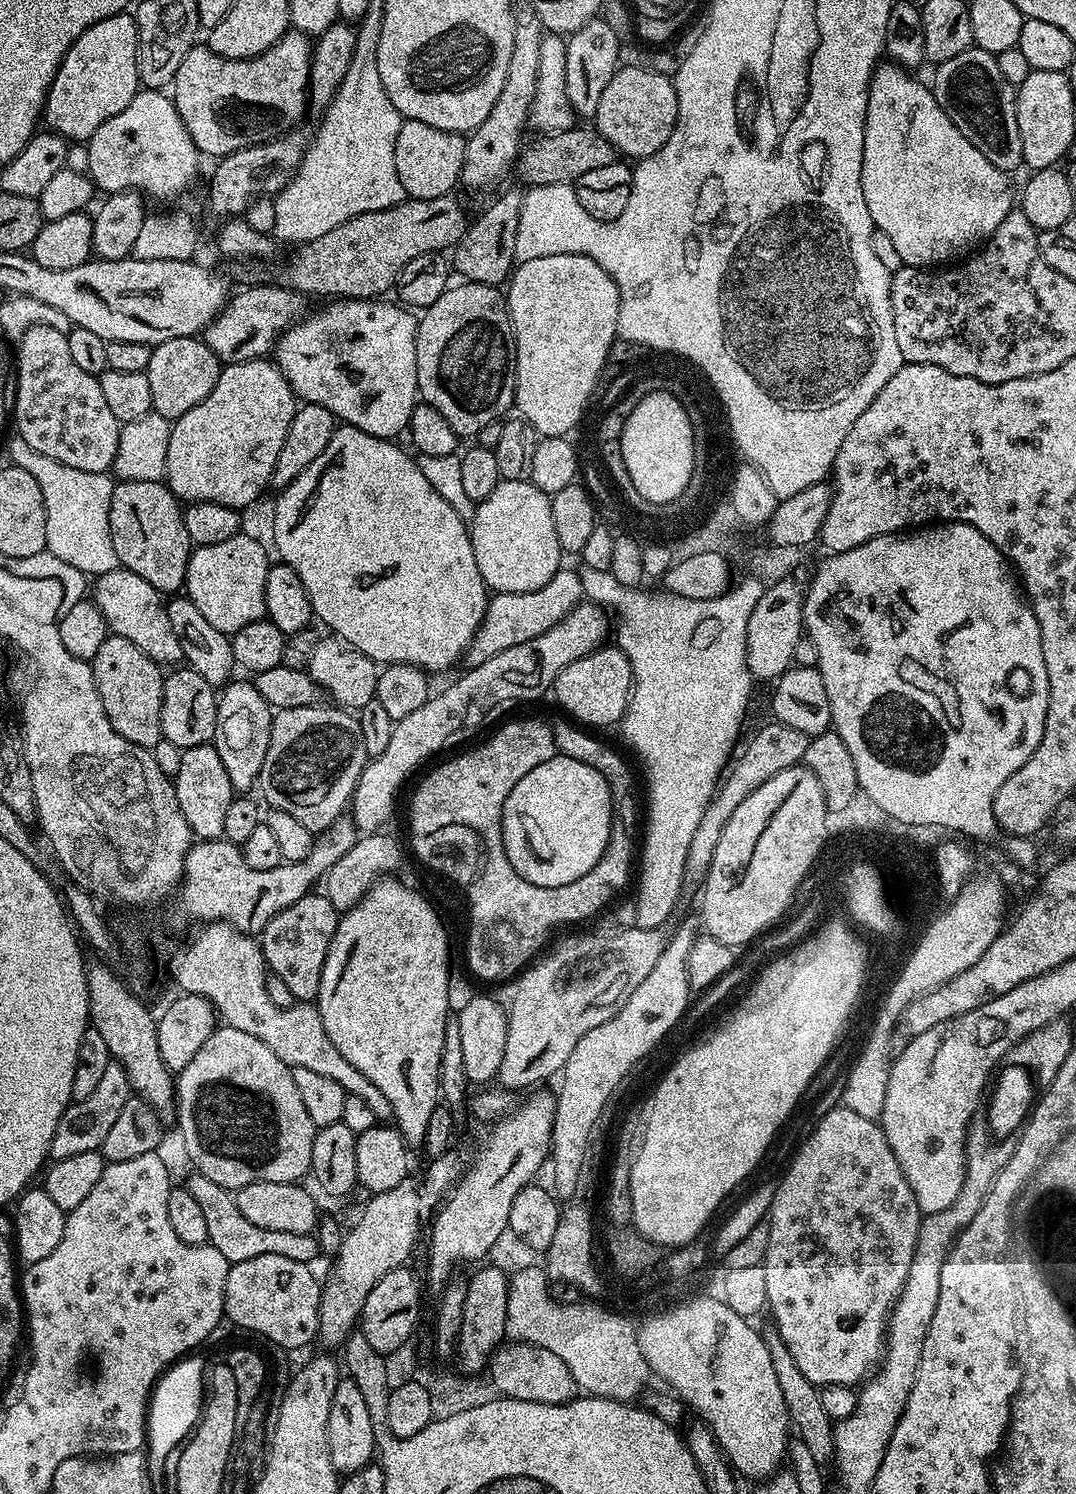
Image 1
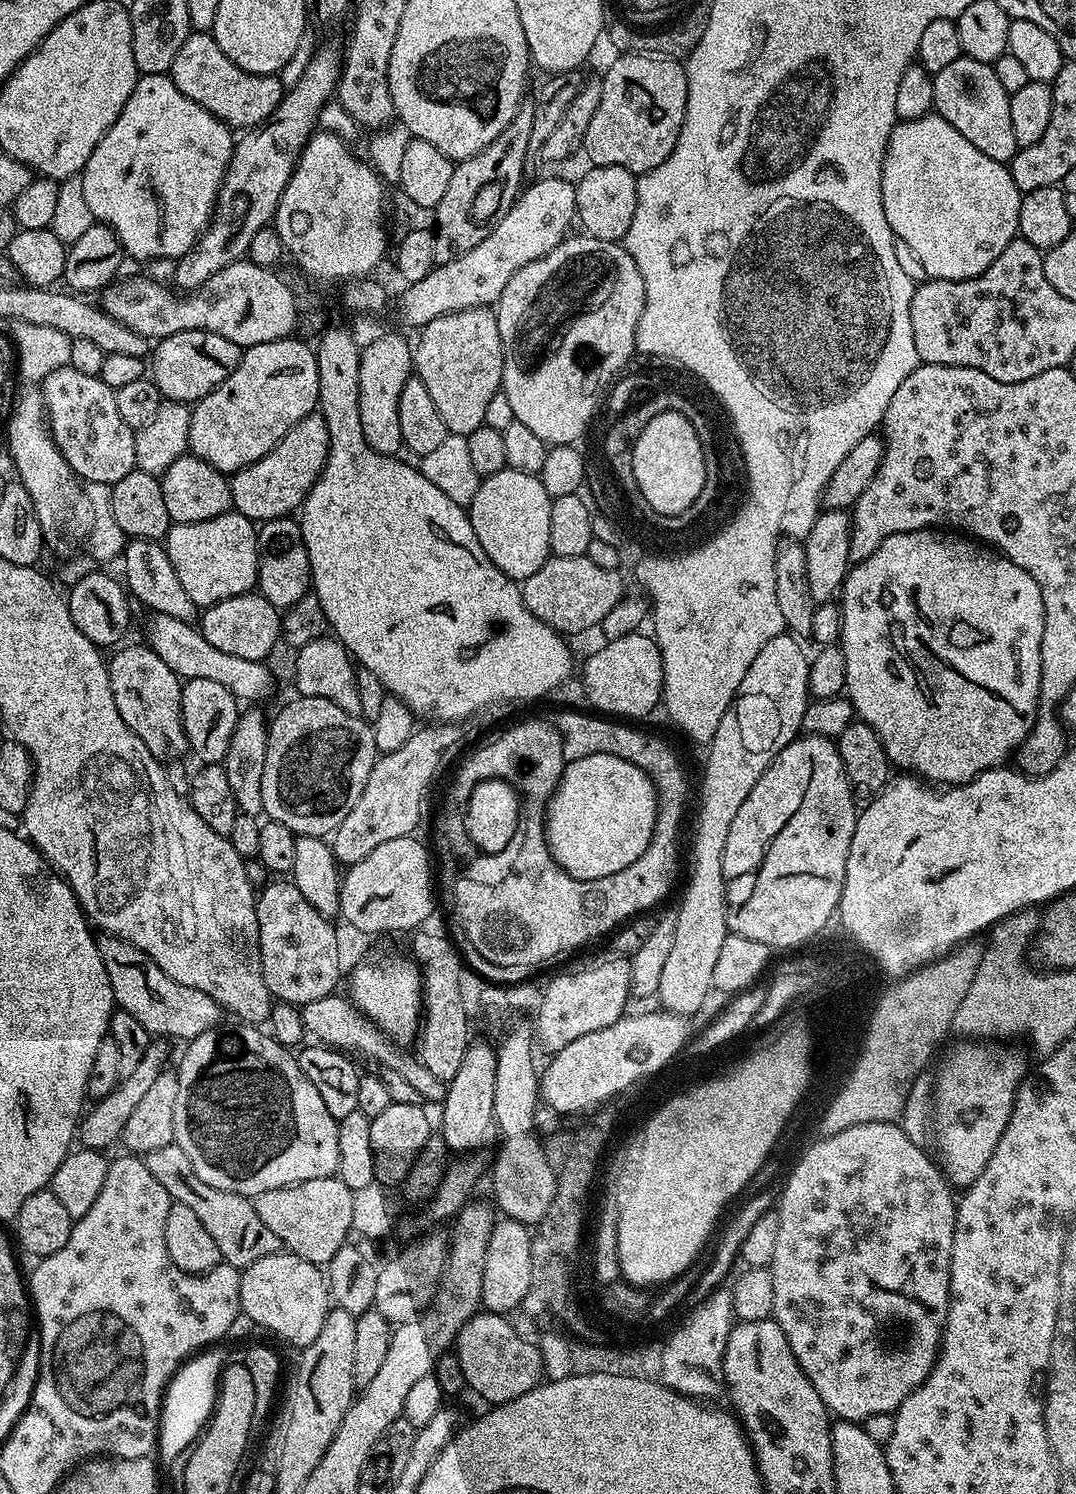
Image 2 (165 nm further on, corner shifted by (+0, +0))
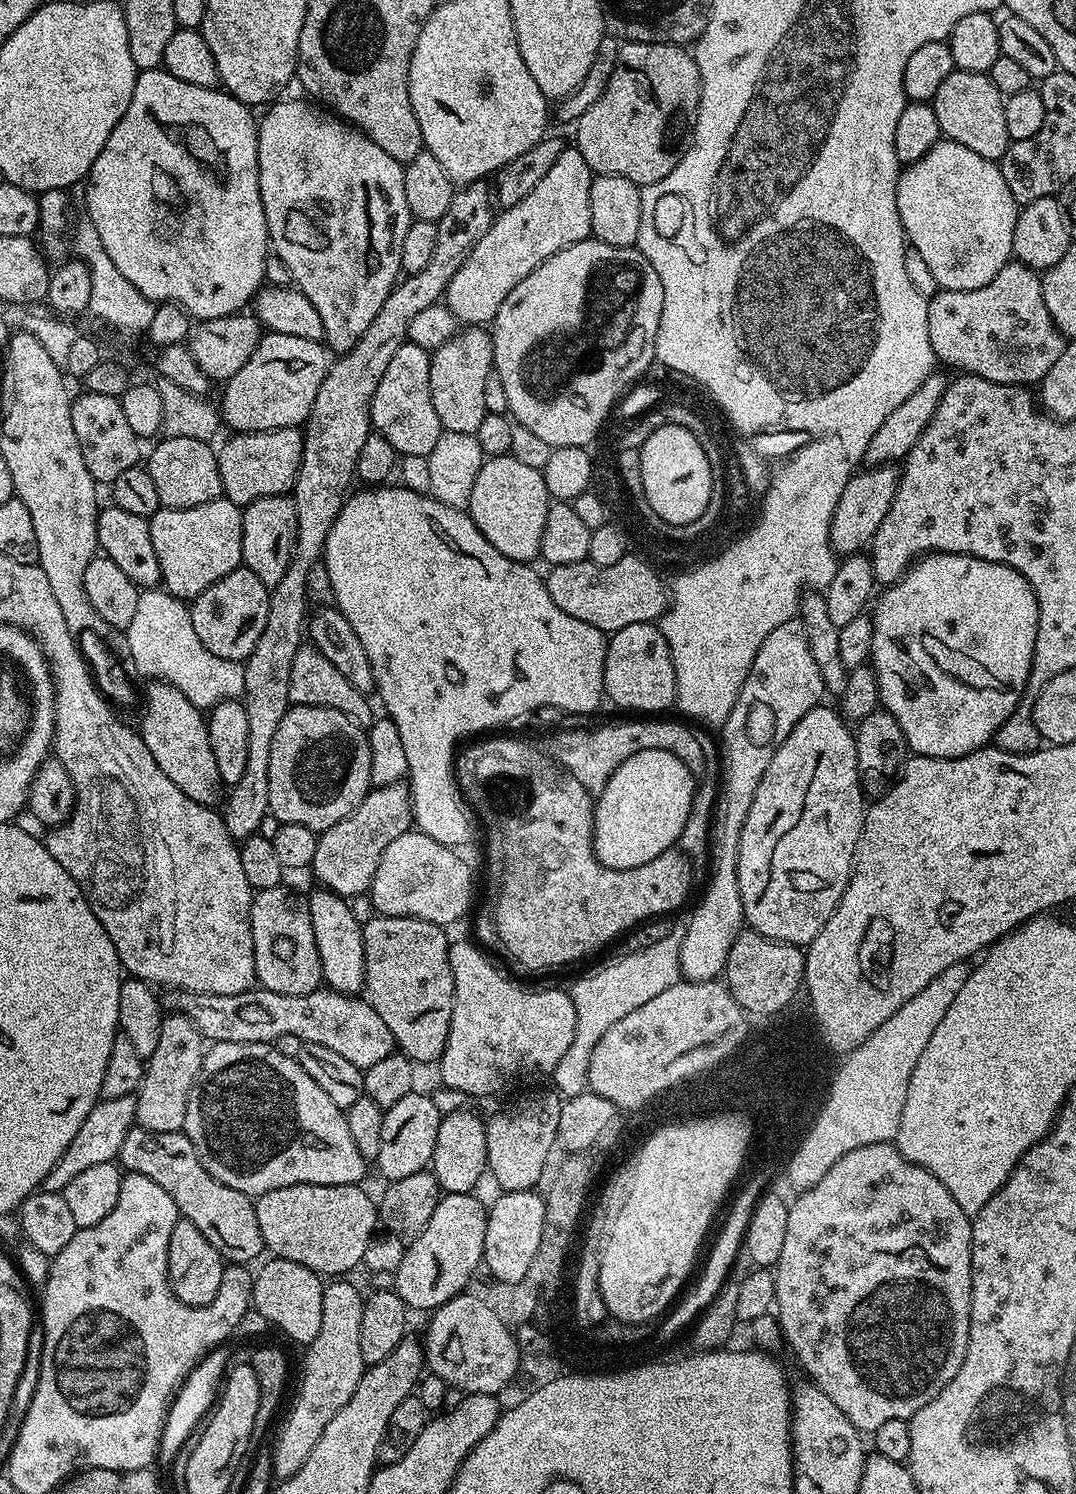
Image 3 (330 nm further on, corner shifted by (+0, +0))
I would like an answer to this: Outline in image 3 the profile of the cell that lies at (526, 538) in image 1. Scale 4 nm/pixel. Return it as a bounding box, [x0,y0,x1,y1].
[466,454,549,562]

